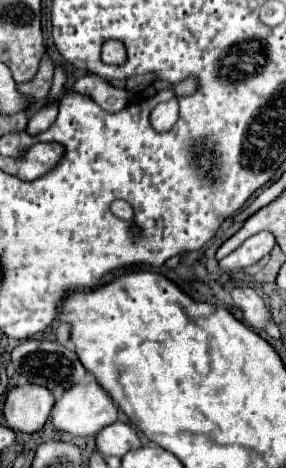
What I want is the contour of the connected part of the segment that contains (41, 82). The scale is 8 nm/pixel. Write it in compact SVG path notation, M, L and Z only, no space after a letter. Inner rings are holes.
M45 54L41 58L41 66L39 66L39 72L35 74L35 78L27 84L19 84L19 92L25 94L25 96L33 96L33 98L43 100L47 96L49 88L51 88L53 74L55 74L55 64L49 58L49 54Z

